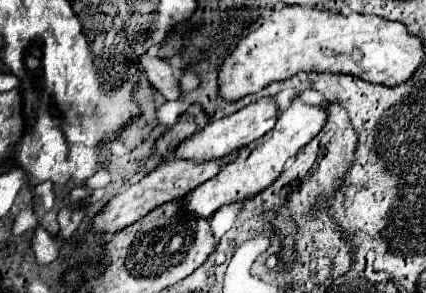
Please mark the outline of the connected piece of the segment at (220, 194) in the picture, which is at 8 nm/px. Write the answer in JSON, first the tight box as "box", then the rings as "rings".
{"box":[184,95,326,217],"rings":[[[298,95],[292,99],[290,107],[280,115],[276,127],[266,133],[262,139],[250,143],[248,147],[240,149],[240,155],[236,161],[232,161],[230,165],[226,165],[216,177],[212,177],[210,181],[202,183],[198,189],[194,189],[192,193],[186,195],[184,201],[184,209],[200,215],[200,217],[210,217],[214,211],[218,211],[222,205],[232,203],[232,201],[240,201],[248,195],[254,195],[262,189],[266,189],[272,181],[278,179],[278,175],[284,169],[284,163],[294,157],[304,145],[308,145],[326,125],[326,111],[324,107],[312,107],[306,105]]]}

